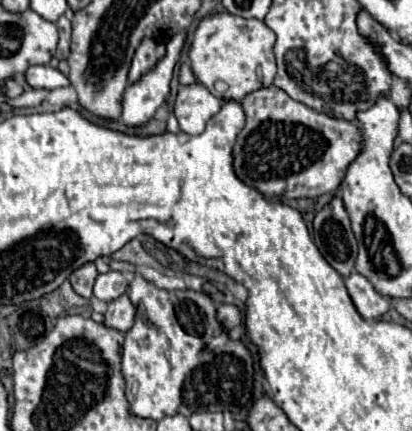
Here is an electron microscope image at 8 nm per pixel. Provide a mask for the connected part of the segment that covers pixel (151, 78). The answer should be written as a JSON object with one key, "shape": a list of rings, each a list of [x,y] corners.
{"shape":[[[175,35],[167,43],[167,55],[155,65],[153,71],[143,75],[135,85],[129,85],[123,95],[123,115],[121,121],[127,127],[143,127],[155,115],[155,111],[165,103],[169,93],[169,83],[173,67],[183,49],[185,35]]]}

